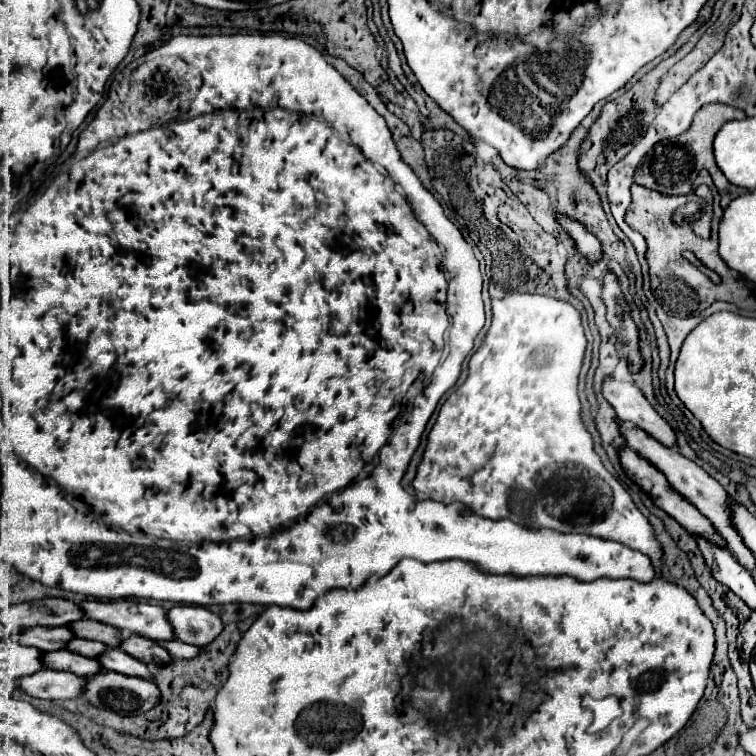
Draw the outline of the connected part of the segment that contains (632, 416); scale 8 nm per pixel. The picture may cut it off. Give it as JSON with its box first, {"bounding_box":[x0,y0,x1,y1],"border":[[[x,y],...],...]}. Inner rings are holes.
{"bounding_box":[602,375,676,447],"border":[[[608,375],[602,383],[602,395],[624,423],[638,425],[666,447],[676,447],[672,427],[652,409],[652,405],[632,381]]]}

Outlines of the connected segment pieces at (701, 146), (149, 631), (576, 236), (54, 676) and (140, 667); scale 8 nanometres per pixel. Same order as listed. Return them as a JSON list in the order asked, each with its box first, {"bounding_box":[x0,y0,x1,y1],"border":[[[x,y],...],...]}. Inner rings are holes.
[{"bounding_box":[634,105,746,209],"border":[[[704,105],[700,107],[700,111],[696,111],[694,121],[690,125],[690,129],[684,135],[678,135],[676,139],[668,139],[668,141],[660,141],[656,143],[654,149],[648,151],[648,155],[642,159],[640,167],[636,169],[634,181],[638,185],[644,185],[648,189],[666,193],[666,195],[674,195],[674,187],[678,187],[680,191],[680,179],[690,179],[692,171],[700,171],[700,169],[708,169],[714,185],[718,187],[720,195],[722,195],[722,209],[728,207],[728,203],[732,199],[736,199],[738,195],[746,193],[746,189],[734,187],[728,183],[728,179],[722,175],[722,171],[718,169],[716,161],[714,161],[714,153],[712,153],[712,139],[716,135],[716,131],[730,119],[744,119],[744,111],[730,107],[730,105]]]},{"bounding_box":[80,599,174,639],"border":[[[118,599],[118,601],[82,601],[80,609],[84,611],[84,615],[88,619],[100,621],[100,623],[108,623],[114,625],[116,629],[120,629],[124,635],[126,631],[130,635],[142,635],[148,639],[174,639],[172,627],[166,619],[166,611],[158,605],[150,605],[150,603],[134,603],[134,601],[126,601],[126,599]],[[134,605],[134,611],[130,611],[128,607]]]},{"bounding_box":[558,215,602,261],"border":[[[558,215],[558,223],[570,233],[570,237],[576,241],[580,253],[584,253],[588,259],[592,261],[598,261],[602,257],[602,251],[600,251],[600,241],[584,229],[582,223],[576,223],[574,219],[568,219],[564,215]]]},{"bounding_box":[14,669,86,699],"border":[[[42,669],[32,675],[14,679],[14,687],[40,699],[74,699],[80,697],[86,679],[68,671]]]},{"bounding_box":[98,647,152,679],"border":[[[106,647],[104,655],[100,655],[98,663],[102,669],[108,669],[108,671],[118,671],[122,675],[152,679],[152,673],[144,663],[140,663],[138,659],[132,659],[132,655],[124,653],[118,647]]]}]

